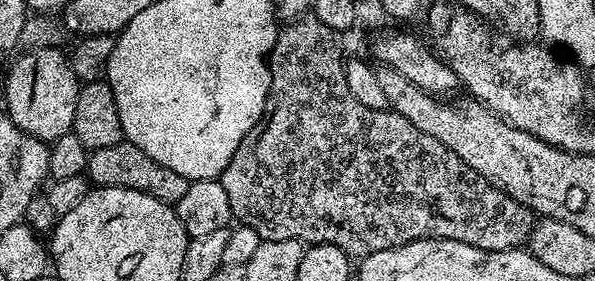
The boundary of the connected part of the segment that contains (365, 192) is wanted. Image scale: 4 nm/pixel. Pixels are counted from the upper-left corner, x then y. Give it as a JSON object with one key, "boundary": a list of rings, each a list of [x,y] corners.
{"boundary":[[[305,17],[302,23],[293,23],[297,21],[289,21],[289,23],[280,28],[277,33],[277,40],[269,53],[267,60],[269,65],[269,92],[267,93],[267,101],[265,108],[261,114],[261,119],[251,129],[251,133],[247,133],[247,137],[243,137],[243,141],[239,141],[239,149],[235,149],[235,157],[231,157],[231,161],[227,165],[225,172],[220,175],[221,184],[227,193],[228,199],[231,201],[231,209],[233,210],[233,218],[238,224],[255,229],[255,233],[259,233],[259,237],[263,241],[291,241],[298,239],[303,245],[312,245],[314,243],[326,243],[327,245],[335,245],[339,249],[343,249],[345,254],[350,257],[364,257],[371,253],[379,253],[383,249],[395,249],[399,245],[407,245],[416,239],[450,239],[451,241],[463,241],[467,245],[475,245],[479,249],[487,249],[488,251],[515,251],[524,248],[529,241],[529,234],[533,232],[535,222],[534,212],[529,208],[516,203],[507,193],[503,193],[499,189],[495,189],[483,177],[479,177],[479,173],[475,173],[475,169],[471,169],[471,165],[467,165],[463,161],[463,157],[455,157],[455,153],[451,153],[447,149],[447,145],[443,145],[443,141],[435,141],[435,137],[427,137],[427,133],[423,133],[423,129],[415,129],[415,125],[411,125],[411,121],[407,121],[407,117],[403,117],[399,112],[392,109],[384,111],[376,111],[367,105],[363,105],[359,101],[355,101],[355,97],[351,97],[351,89],[347,89],[347,77],[345,76],[345,59],[341,51],[337,48],[338,36],[331,29],[327,29],[327,25],[323,25],[316,17]]]}

